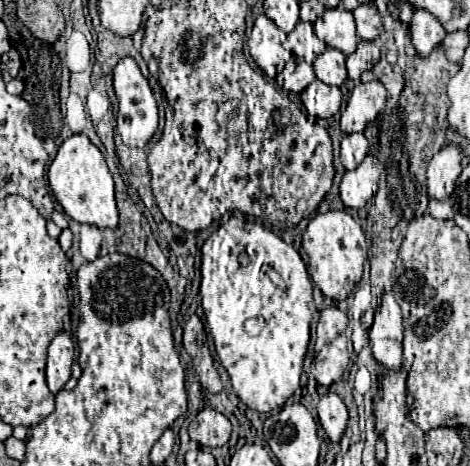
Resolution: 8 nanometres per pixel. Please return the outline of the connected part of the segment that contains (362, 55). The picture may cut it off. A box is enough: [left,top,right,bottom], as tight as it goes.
[347,41,379,81]

